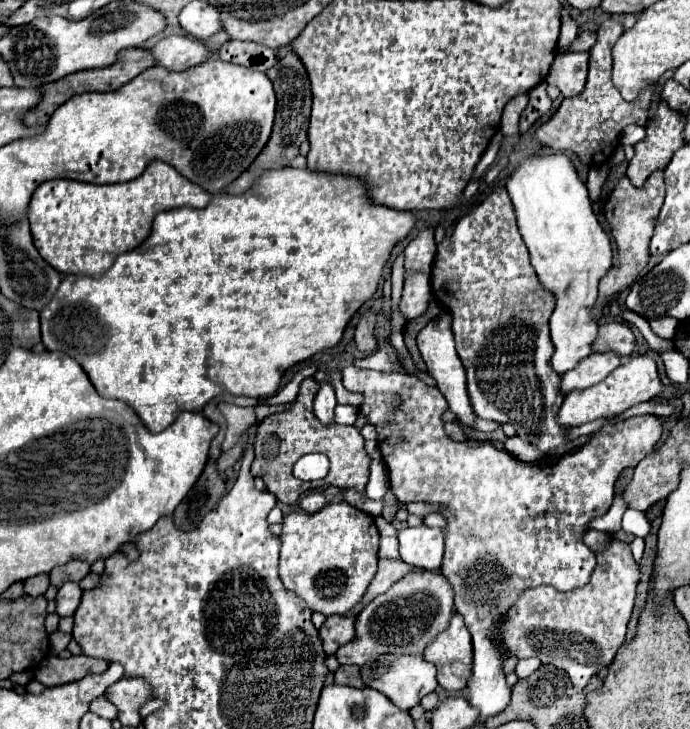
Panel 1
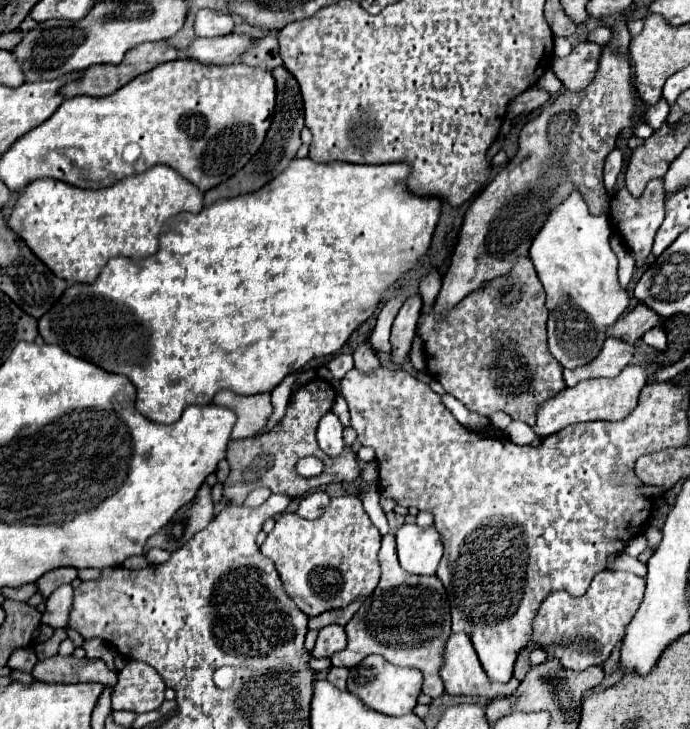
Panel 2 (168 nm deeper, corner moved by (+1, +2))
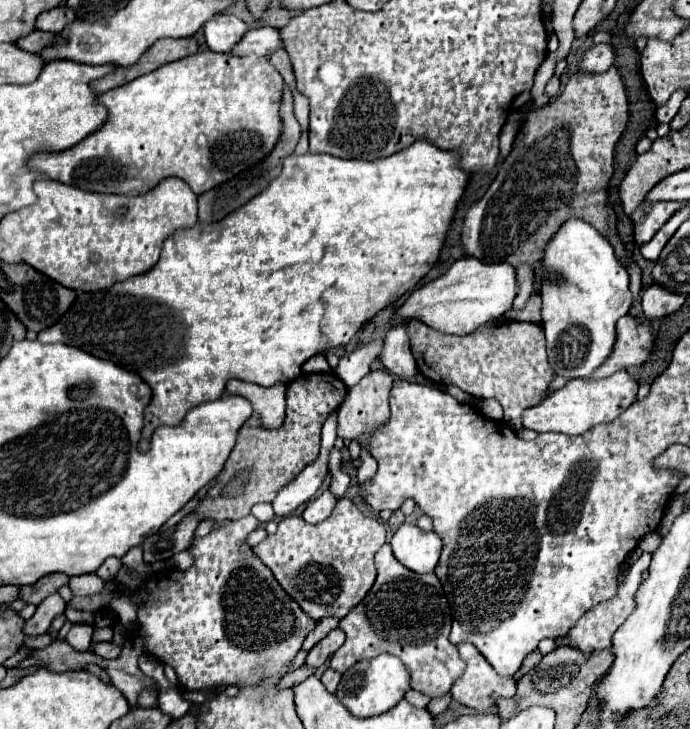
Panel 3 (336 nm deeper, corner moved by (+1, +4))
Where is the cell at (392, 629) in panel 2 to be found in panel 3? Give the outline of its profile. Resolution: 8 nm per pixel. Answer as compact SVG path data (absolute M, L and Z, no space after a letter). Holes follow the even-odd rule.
M385 544L375 554L377 580L367 596L343 618L339 628L345 632L345 644L331 656L331 670L347 672L355 662L379 654L397 656L411 674L411 688L431 698L443 696L463 674L465 662L449 642L451 612L439 578L435 574L415 574L407 570Z

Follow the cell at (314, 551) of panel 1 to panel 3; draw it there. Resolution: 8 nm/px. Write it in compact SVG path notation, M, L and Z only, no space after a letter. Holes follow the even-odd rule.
M341 498L333 514L321 524L307 524L301 516L285 516L279 530L253 546L253 552L311 618L335 616L341 620L371 590L377 576L373 556L385 540L383 522L365 516L351 500Z

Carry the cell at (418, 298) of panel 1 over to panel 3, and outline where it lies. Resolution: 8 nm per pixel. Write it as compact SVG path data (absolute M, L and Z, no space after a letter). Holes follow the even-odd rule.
M393 324L389 328L379 360L389 374L395 374L403 380L411 380L417 374L417 364L409 350L405 324Z

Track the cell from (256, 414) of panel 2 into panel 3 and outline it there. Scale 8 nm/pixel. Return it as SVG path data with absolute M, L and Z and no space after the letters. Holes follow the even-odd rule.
M229 380L227 382L229 394L239 394L249 398L253 410L261 416L265 428L279 428L285 420L285 384L275 384L271 388L263 388L257 384L247 384L243 380Z

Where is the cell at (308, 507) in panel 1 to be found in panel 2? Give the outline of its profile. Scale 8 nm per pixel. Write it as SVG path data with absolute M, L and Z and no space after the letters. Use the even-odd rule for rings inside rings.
M313 492L301 500L297 514L303 518L309 518L309 520L315 520L323 514L327 504L329 504L329 496L325 492Z

